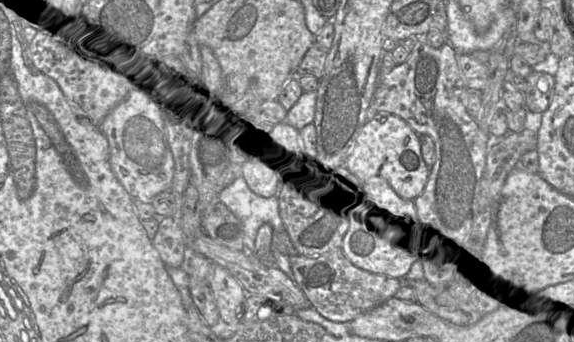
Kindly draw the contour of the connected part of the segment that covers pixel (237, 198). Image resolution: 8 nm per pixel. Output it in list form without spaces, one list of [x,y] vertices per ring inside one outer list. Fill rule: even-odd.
[[[241,176],[226,186],[218,199],[241,221],[244,229],[245,250],[254,253],[254,244],[259,228],[268,223],[273,231],[281,233],[279,195],[264,198],[253,193]]]

